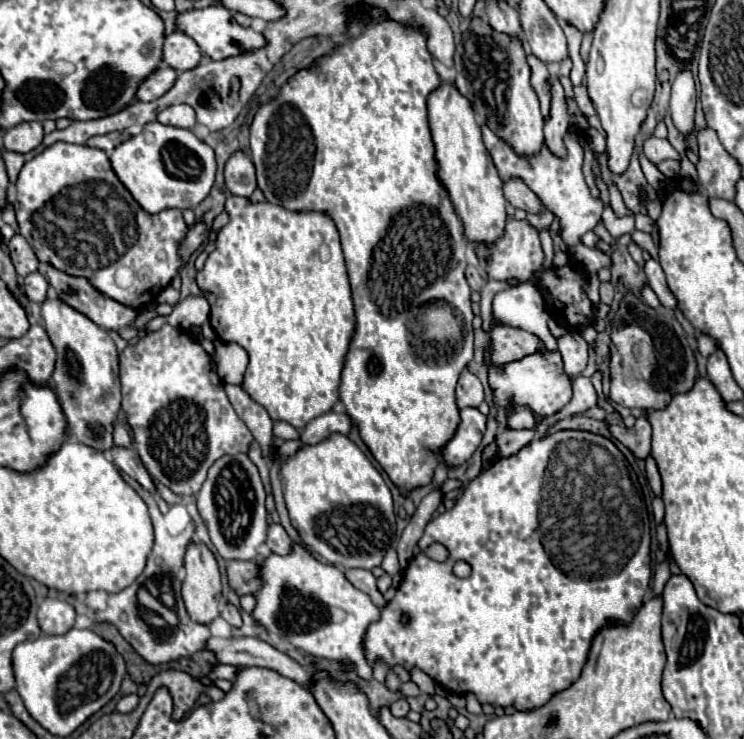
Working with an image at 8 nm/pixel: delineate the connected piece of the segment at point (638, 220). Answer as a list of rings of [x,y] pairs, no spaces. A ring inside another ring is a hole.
[[[637,213],[635,218],[635,230],[652,233],[654,230],[654,221],[648,215]]]

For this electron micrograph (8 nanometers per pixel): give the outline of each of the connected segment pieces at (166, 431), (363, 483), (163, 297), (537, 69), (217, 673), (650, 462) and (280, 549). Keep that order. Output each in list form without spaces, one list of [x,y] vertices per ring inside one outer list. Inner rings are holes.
[[[163,324],[161,330],[147,334],[135,346],[129,344],[119,354],[119,378],[123,398],[121,406],[135,432],[135,450],[151,476],[155,476],[175,494],[197,494],[205,482],[209,466],[217,458],[247,452],[249,442],[253,440],[249,428],[233,410],[225,394],[223,380],[217,376],[209,354],[185,332],[173,328],[171,324]]]
[[[343,434],[315,446],[303,446],[281,466],[285,504],[303,542],[325,560],[345,568],[371,570],[395,542],[391,490],[369,458]]]
[[[167,286],[167,288],[161,291],[161,294],[157,296],[156,302],[158,304],[167,303],[170,305],[177,304],[180,298],[180,292],[175,290],[172,286]]]
[[[531,54],[527,56],[527,60],[529,60],[531,72],[533,72],[533,74],[531,74],[531,84],[533,84],[539,100],[541,100],[541,112],[543,112],[545,118],[549,118],[549,86],[547,86],[549,70],[547,70],[547,66],[545,66],[541,60],[537,60],[537,58],[531,56]]]
[[[217,666],[217,668],[211,670],[209,678],[211,678],[211,680],[217,680],[217,678],[233,680],[233,678],[235,678],[235,672],[237,672],[237,666]]]
[[[647,456],[645,464],[647,464],[647,480],[649,480],[653,492],[659,496],[661,494],[661,476],[659,476],[659,470],[657,470],[657,464],[655,464],[653,456]]]
[[[271,524],[267,530],[267,546],[271,548],[273,554],[285,556],[291,552],[293,548],[293,540],[289,538],[289,534],[283,530],[281,524]]]

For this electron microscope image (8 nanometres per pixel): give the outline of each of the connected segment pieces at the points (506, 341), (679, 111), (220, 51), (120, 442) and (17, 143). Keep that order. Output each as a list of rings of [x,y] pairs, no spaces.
[[[495,320],[491,326],[491,344],[493,344],[493,362],[497,366],[523,358],[525,354],[531,354],[535,350],[545,350],[543,342],[535,334],[497,324]]]
[[[689,68],[679,70],[677,76],[675,76],[675,80],[673,80],[669,108],[671,108],[673,124],[683,134],[689,134],[693,130],[695,102],[697,102],[697,88],[695,88],[693,72]]]
[[[209,6],[203,10],[189,10],[179,14],[177,18],[177,26],[181,32],[185,32],[187,36],[191,36],[203,54],[211,56],[213,60],[225,60],[229,56],[239,56],[245,52],[253,52],[257,48],[265,48],[267,40],[261,32],[255,32],[249,26],[241,26],[235,22],[233,12],[227,10],[225,6]]]
[[[121,422],[113,424],[113,442],[117,446],[123,446],[123,448],[131,448],[133,446],[131,438],[129,438],[129,434],[127,434],[127,430],[125,430],[125,426]]]
[[[21,122],[3,134],[3,146],[11,152],[31,152],[43,140],[41,122]]]

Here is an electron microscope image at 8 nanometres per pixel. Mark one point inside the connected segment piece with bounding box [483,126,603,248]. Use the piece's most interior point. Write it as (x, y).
(559, 182)

